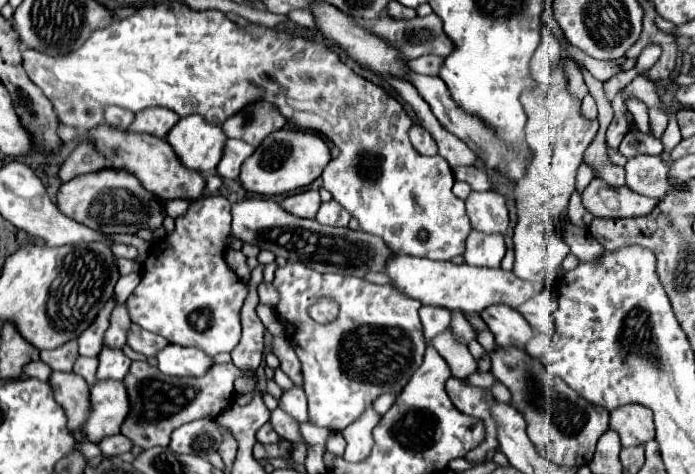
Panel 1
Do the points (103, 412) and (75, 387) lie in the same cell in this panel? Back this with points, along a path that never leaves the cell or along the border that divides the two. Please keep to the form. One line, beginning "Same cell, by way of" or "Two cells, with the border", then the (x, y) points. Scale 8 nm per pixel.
Two cells, with the border (86, 441), (84, 438), (84, 434), (81, 432), (81, 430), (83, 428), (83, 424), (86, 424), (87, 418), (91, 415), (91, 386)

